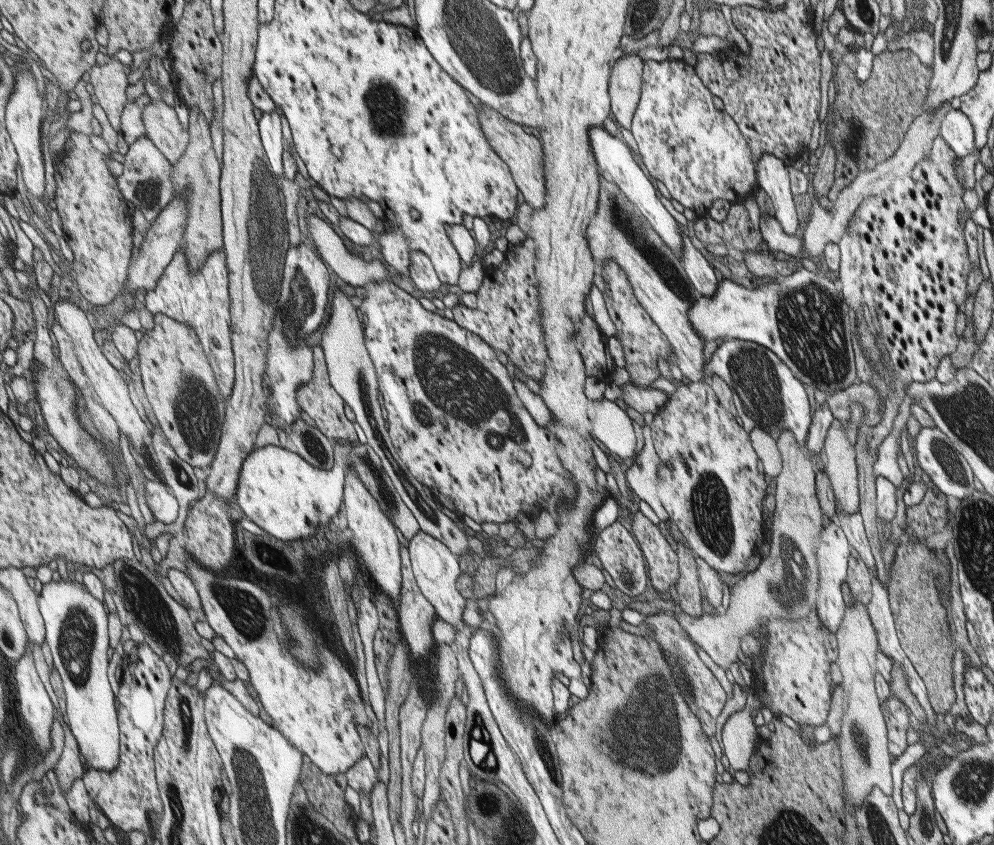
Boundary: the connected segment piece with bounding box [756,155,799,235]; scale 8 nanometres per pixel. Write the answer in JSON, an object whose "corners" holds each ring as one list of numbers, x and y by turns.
{"corners":[[762,155,756,164,758,188,771,200,775,210,773,218,781,225,785,234,799,233,795,207,789,191,788,163,779,160,775,155]]}

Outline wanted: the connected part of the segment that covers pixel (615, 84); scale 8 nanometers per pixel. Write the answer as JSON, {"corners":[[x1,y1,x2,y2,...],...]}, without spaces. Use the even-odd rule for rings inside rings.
{"corners":[[621,55,611,67,608,80,609,108,617,125,630,130,633,111,641,92,642,60,637,55]]}

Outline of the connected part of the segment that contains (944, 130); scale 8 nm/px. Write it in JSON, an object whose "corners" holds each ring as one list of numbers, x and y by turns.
{"corners":[[949,108,949,112,941,119,938,136,942,138,957,156,967,156,974,151,973,127,968,116,959,110]]}

